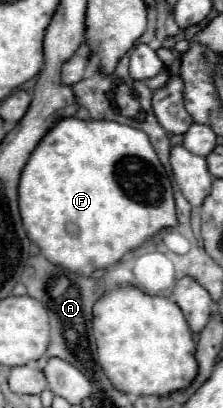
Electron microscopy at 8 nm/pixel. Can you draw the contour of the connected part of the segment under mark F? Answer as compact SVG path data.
M58 120L22 170L18 206L28 238L40 248L42 256L80 276L116 266L124 254L140 248L160 230L178 224L170 178L148 136L132 126L108 120Z

